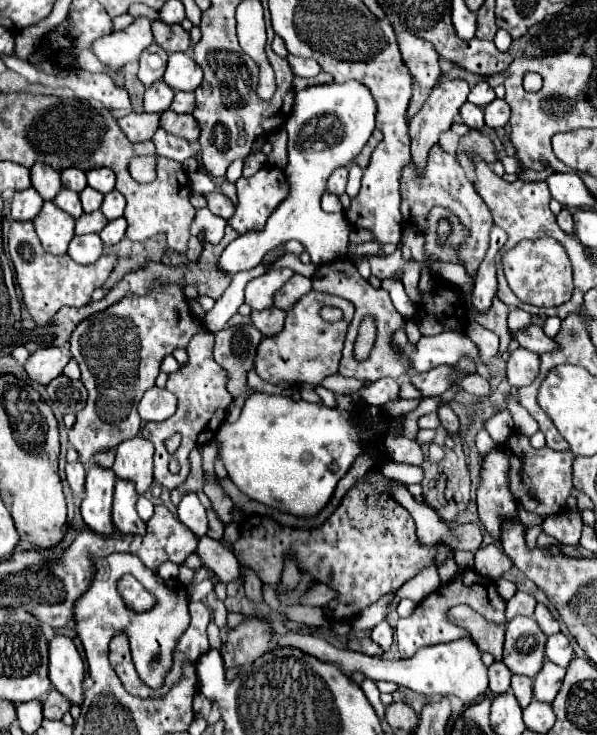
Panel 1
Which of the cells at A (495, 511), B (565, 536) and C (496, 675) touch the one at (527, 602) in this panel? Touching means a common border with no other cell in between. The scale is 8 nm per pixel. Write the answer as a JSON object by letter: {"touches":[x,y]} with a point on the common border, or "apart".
{"A":"apart","B":"apart","C":"apart"}

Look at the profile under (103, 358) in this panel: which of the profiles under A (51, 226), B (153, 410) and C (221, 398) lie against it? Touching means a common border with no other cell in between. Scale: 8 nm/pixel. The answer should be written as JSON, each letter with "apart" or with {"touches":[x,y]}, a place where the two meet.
{"A":"apart","B":{"touches":[140,400]},"C":{"touches":[192,337]}}

